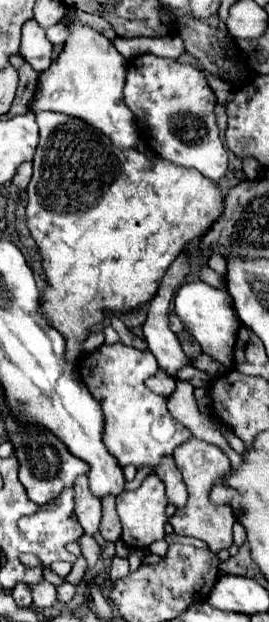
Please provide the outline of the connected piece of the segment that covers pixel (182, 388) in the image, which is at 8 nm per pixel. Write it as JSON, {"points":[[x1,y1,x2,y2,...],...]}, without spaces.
{"points":[[178,382,174,394,168,398,168,408,172,416,184,424,196,438,202,438,204,442,216,444,224,450,224,454,232,462,232,470,238,470,244,464,244,456,232,450,232,446,226,442,220,426,212,416,206,416,198,410,196,398,194,398,194,388,188,382]]}

